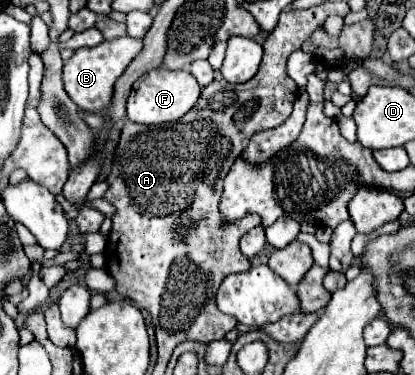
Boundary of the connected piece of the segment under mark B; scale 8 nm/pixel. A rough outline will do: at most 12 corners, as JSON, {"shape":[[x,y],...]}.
{"shape":[[131,36],[75,50],[63,66],[65,92],[101,112],[115,80],[141,52]]}

